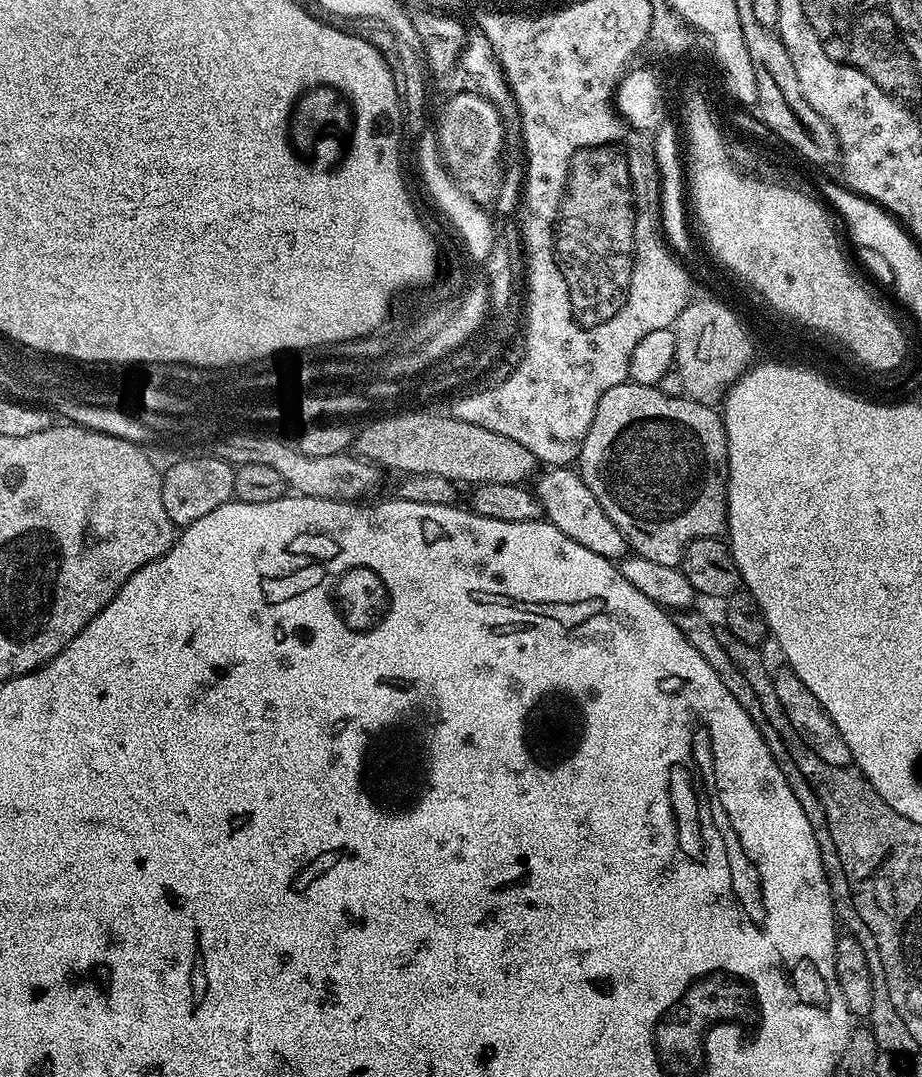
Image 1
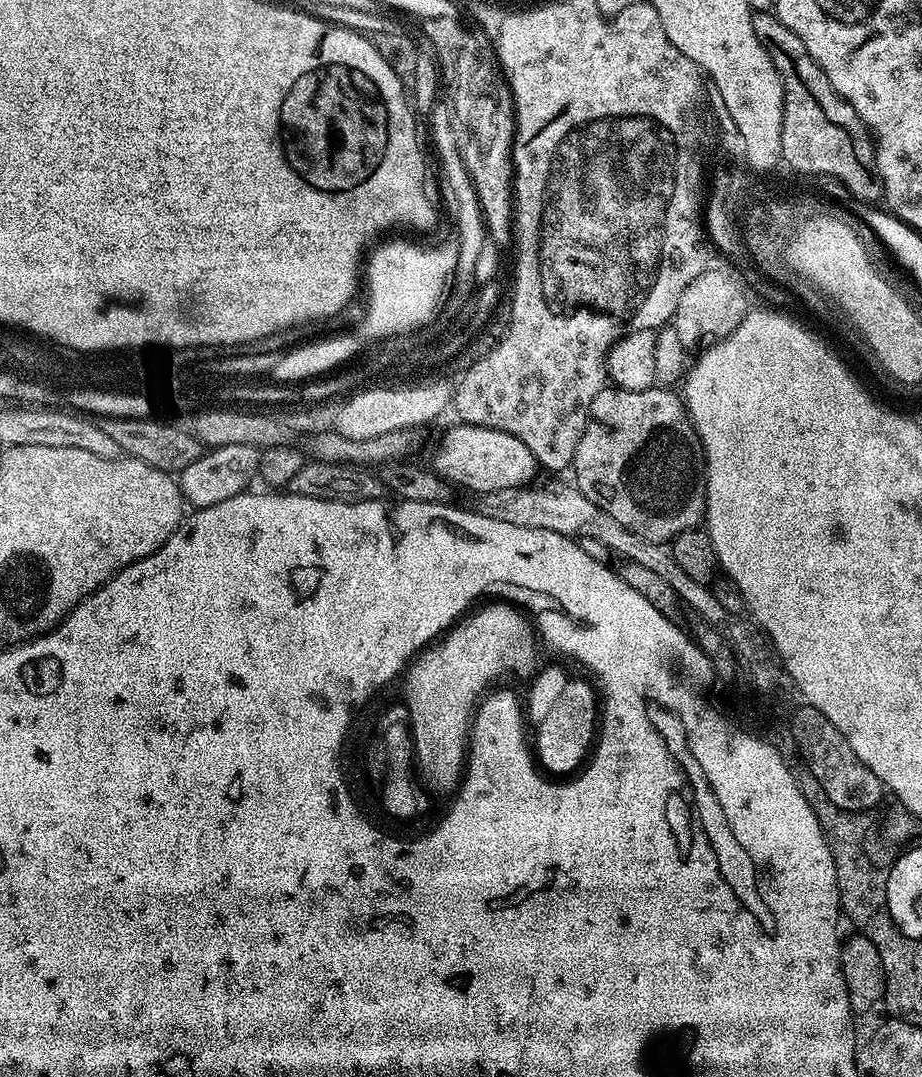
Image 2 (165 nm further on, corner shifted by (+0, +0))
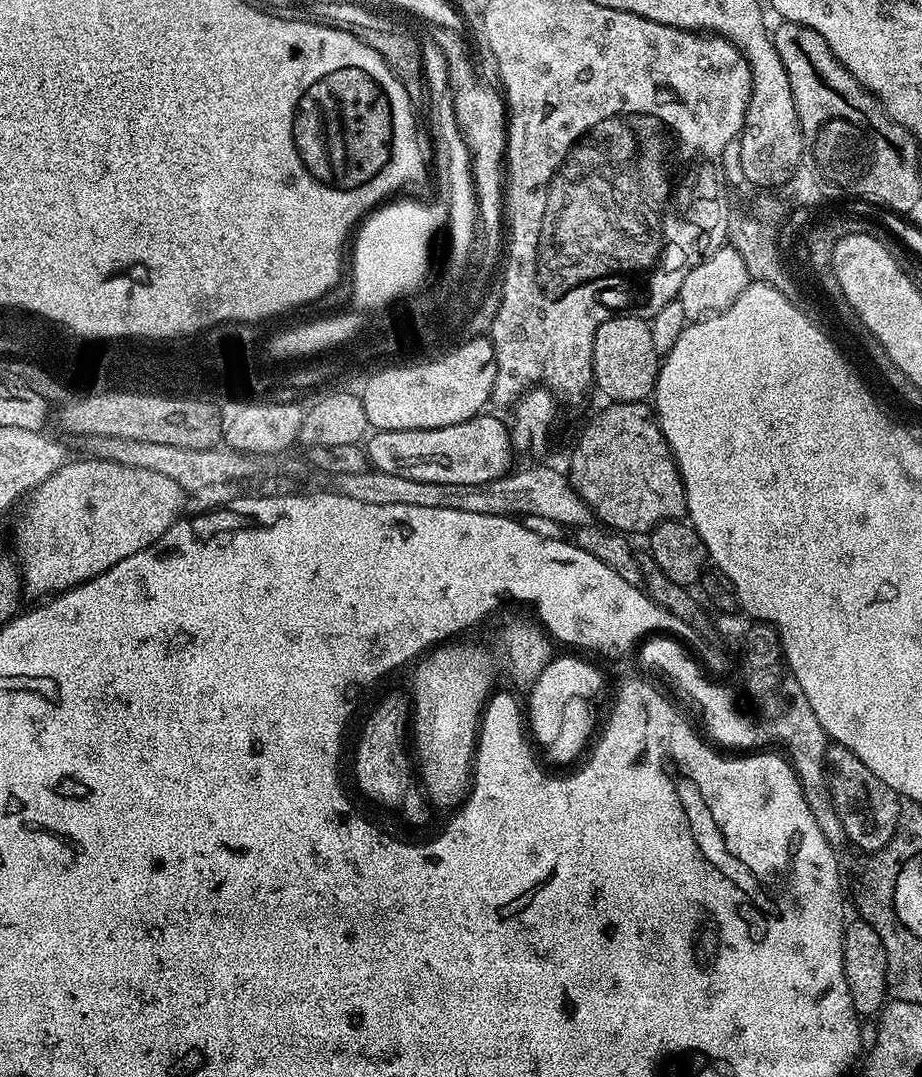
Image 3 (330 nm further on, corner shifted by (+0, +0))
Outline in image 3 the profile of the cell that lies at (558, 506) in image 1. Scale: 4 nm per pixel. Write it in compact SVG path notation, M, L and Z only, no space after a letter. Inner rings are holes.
M481 414L445 428L373 431L366 440L368 463L375 471L414 478L418 482L474 486L497 480L509 471L514 440L509 425L507 428L498 417L488 415Z

